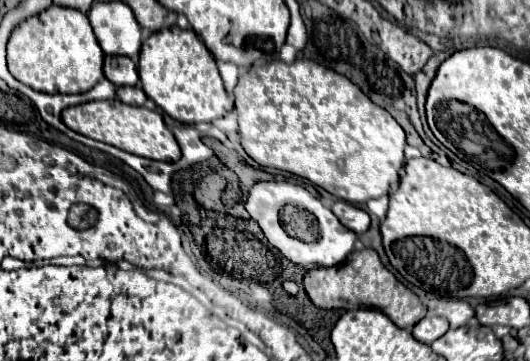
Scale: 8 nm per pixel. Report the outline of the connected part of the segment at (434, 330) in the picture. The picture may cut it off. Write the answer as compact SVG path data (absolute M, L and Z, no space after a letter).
M425 317L425 319L421 319L413 327L413 337L419 339L421 343L431 345L435 339L439 339L441 335L445 335L447 329L449 329L447 319L441 319L441 317Z

